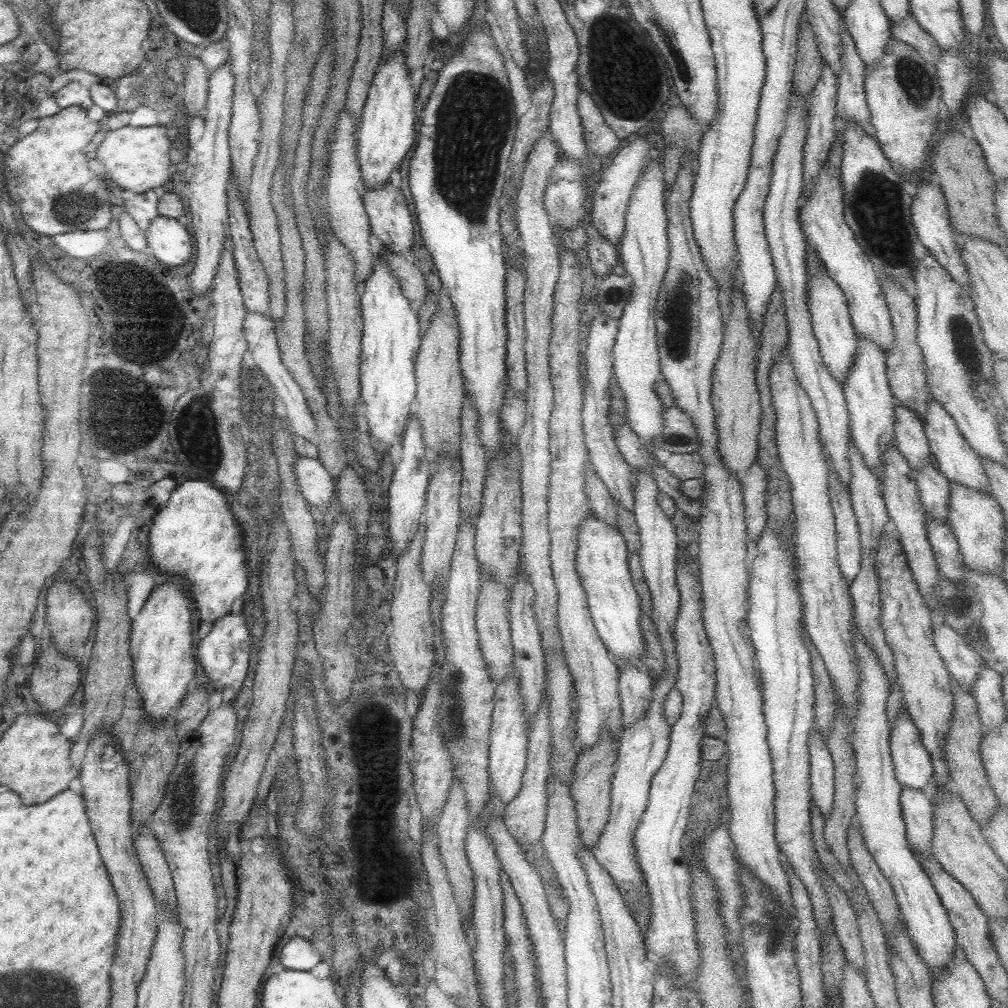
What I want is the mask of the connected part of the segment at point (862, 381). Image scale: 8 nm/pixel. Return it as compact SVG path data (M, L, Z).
M857 338L853 360L840 384L848 412L848 436L877 482L881 482L881 454L889 445L893 445L895 402L886 377L885 359L886 355L879 345Z

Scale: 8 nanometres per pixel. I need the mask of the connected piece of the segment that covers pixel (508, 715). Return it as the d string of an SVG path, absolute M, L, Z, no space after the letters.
M510 672L506 678L495 684L492 701L494 705L488 735L487 772L494 796L506 805L519 792L526 763L527 724L522 715L518 682L514 672Z

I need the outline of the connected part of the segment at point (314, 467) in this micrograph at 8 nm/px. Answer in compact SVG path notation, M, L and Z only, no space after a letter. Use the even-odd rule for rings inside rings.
M297 455L293 471L297 489L301 492L303 499L311 505L311 508L313 510L329 508L336 487L333 486L331 483L333 479L318 460Z

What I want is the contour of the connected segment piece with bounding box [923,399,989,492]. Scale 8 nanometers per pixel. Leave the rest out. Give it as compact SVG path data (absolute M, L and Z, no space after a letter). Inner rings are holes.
M935 399L927 401L923 430L927 439L929 453L931 453L935 464L937 464L937 471L945 475L948 482L959 484L963 488L977 490L977 492L989 492L989 481L987 481L987 476L985 476L985 471L983 471L981 457L977 456L969 448L967 441L959 434L951 415L947 414Z

